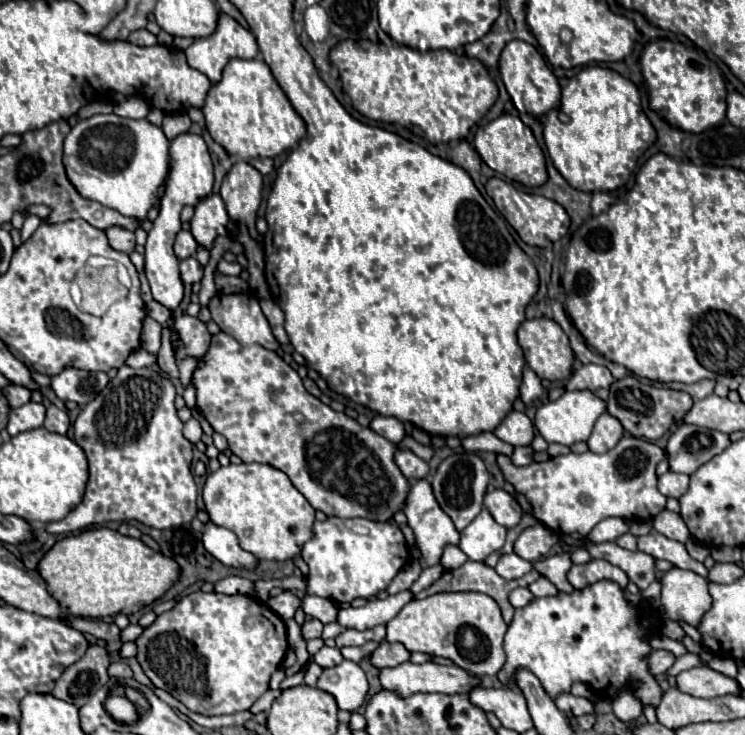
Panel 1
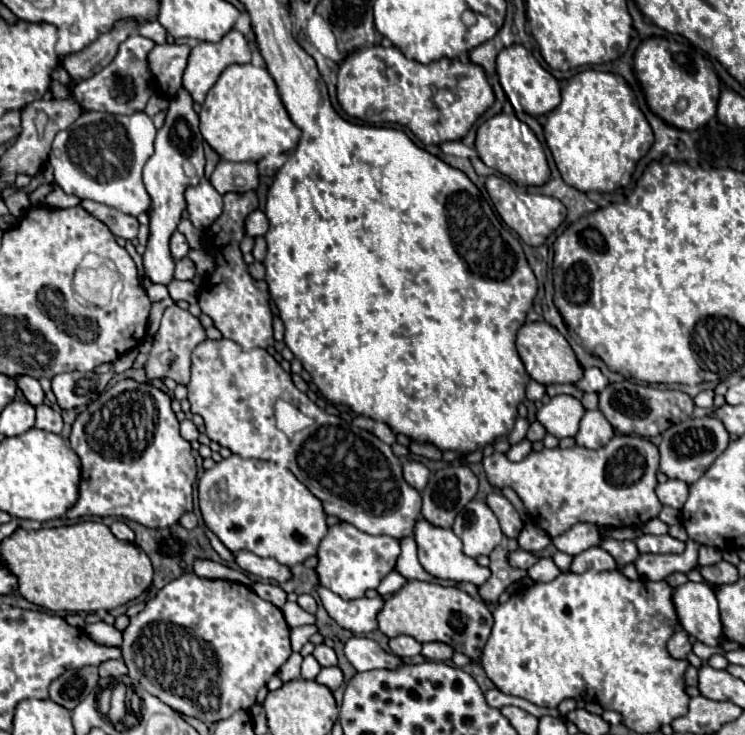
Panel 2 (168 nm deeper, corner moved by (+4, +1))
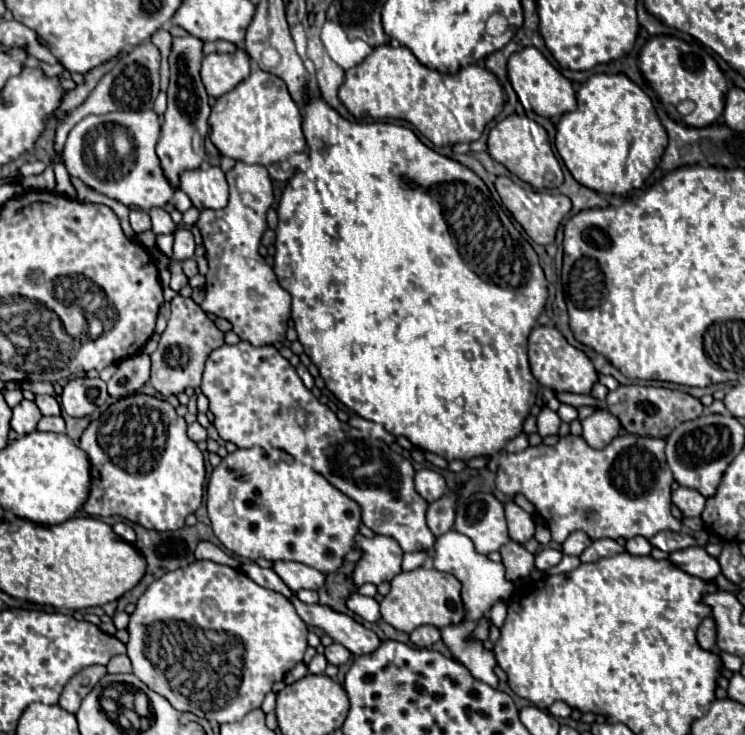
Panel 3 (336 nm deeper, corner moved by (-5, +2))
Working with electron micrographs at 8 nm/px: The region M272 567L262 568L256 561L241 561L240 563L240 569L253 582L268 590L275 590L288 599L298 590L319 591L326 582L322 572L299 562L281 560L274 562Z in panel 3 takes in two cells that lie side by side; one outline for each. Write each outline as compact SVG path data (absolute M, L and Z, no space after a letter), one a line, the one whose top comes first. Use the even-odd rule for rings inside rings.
M281 560L274 562L272 567L272 570L287 584L292 593L303 589L319 591L326 582L322 572L299 562Z
M241 561L240 569L247 574L248 578L263 588L268 590L275 590L279 594L283 594L290 599L292 595L291 589L279 578L272 568L262 568L256 561Z

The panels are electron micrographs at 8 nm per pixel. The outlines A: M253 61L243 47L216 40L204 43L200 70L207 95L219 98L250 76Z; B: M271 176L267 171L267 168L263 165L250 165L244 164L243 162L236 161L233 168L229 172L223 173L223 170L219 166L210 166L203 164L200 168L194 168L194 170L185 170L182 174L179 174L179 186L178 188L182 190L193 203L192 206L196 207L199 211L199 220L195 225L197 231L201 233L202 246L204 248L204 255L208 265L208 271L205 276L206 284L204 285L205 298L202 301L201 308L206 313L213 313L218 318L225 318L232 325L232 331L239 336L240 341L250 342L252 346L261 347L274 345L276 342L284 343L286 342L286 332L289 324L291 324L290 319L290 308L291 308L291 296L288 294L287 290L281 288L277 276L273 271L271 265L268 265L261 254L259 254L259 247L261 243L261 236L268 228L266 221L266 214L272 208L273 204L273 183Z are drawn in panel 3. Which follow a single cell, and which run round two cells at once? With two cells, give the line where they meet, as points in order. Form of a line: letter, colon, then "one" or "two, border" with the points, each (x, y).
A: two, border (238, 47), (233, 52), (211, 52), (204, 55)
B: two, border (226, 173), (225, 181), (228, 193), (226, 204), (218, 209), (203, 208), (200, 211)

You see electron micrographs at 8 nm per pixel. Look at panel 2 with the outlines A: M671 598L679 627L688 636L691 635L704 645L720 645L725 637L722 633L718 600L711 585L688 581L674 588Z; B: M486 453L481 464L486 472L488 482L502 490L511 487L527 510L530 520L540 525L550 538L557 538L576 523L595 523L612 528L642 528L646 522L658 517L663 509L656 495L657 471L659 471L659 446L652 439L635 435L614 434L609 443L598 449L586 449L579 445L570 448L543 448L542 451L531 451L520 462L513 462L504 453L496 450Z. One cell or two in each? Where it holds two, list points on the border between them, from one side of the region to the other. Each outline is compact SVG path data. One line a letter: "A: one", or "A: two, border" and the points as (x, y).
A: one
B: one

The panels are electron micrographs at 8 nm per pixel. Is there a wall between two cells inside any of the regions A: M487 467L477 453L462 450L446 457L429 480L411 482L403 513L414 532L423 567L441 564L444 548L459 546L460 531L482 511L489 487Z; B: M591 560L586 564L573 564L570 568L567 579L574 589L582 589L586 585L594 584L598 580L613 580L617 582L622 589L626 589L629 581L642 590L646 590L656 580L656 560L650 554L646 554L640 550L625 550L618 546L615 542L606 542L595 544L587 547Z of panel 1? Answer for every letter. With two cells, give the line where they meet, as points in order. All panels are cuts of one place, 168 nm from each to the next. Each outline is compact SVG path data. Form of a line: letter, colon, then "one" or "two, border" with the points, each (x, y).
A: two, border (429, 479), (434, 499), (459, 531)
B: two, border (591, 557), (603, 558), (617, 565), (629, 580)

